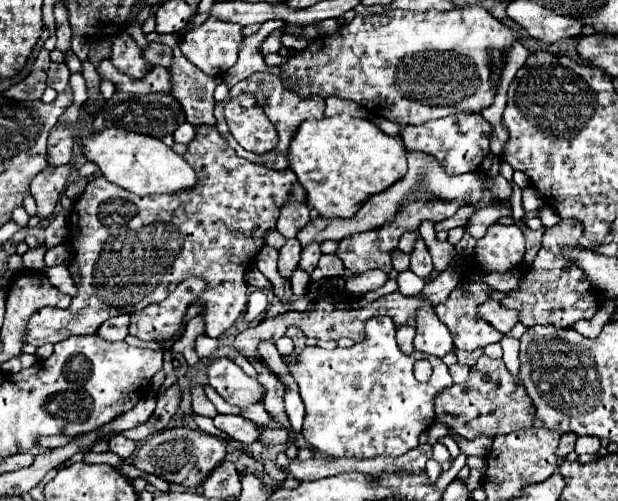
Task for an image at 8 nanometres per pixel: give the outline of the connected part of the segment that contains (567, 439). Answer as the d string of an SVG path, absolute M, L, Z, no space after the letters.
M563 433L561 435L561 441L559 441L559 447L557 447L557 457L565 457L567 453L571 453L573 451L573 447L575 447L575 433Z

